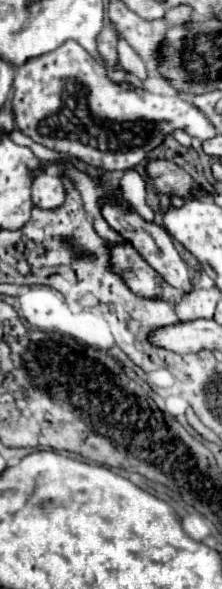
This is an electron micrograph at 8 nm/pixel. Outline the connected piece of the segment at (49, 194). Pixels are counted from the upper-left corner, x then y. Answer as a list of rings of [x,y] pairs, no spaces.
[[[40,171],[32,181],[32,203],[40,209],[56,209],[64,203],[64,185],[58,175]]]

